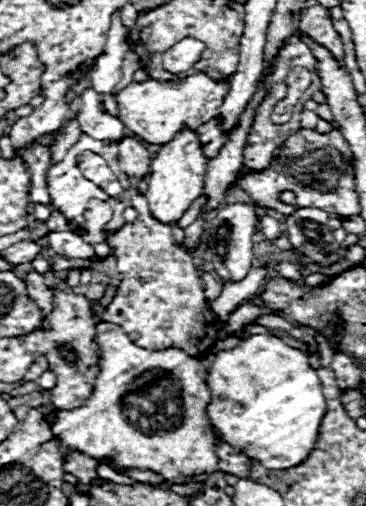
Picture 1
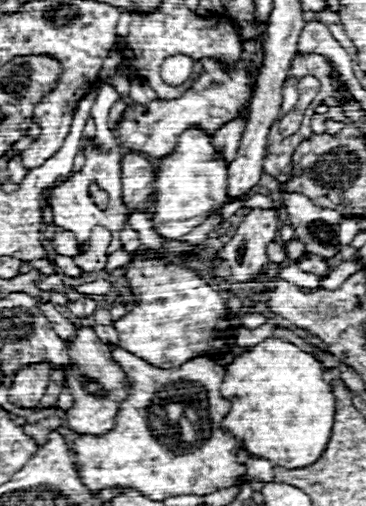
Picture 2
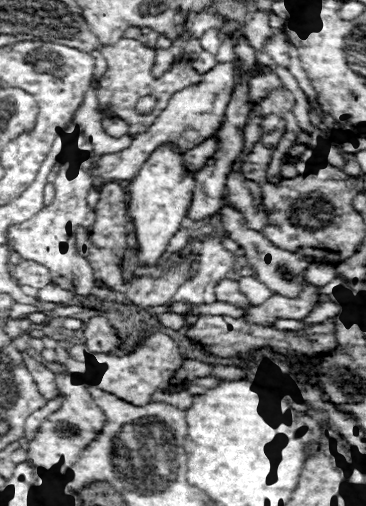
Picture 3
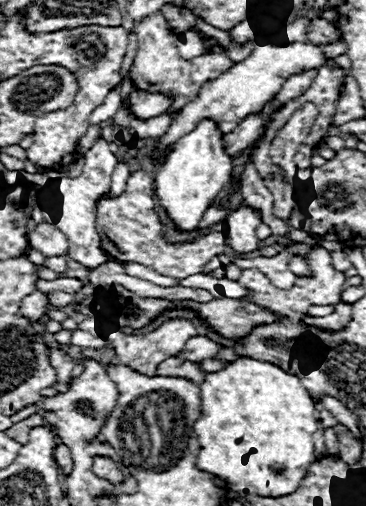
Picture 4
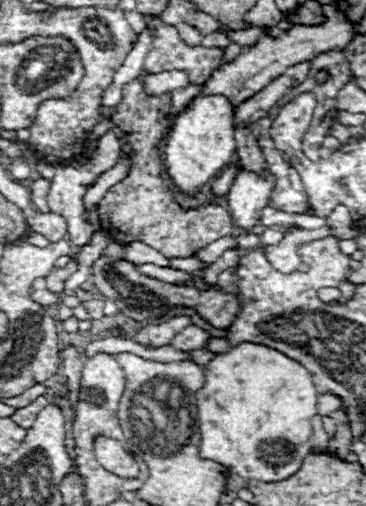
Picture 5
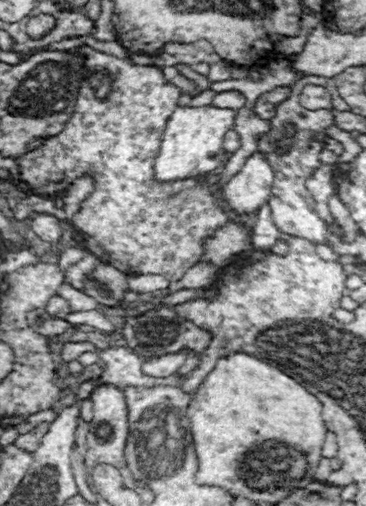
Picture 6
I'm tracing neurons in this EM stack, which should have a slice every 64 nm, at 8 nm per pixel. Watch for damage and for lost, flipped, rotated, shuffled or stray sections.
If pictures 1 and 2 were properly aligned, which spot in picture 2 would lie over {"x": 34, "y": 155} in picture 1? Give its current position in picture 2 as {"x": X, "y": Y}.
{"x": 43, "y": 185}

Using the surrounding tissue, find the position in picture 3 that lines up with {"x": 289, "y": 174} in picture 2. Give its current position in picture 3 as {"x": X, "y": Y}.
{"x": 251, "y": 217}

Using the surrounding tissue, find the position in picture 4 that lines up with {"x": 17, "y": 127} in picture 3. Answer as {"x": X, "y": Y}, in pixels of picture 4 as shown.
{"x": 53, "y": 100}

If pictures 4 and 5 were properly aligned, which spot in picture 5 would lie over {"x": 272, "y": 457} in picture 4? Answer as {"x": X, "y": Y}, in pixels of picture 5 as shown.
{"x": 272, "y": 442}

